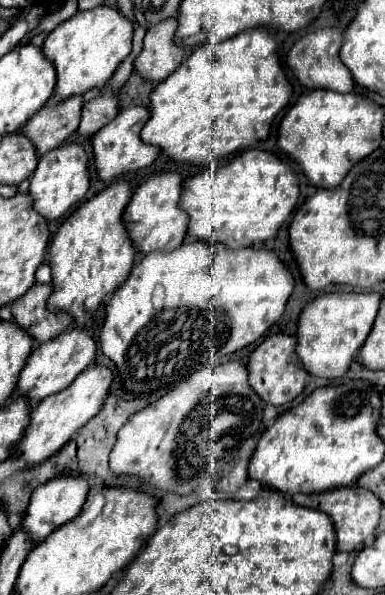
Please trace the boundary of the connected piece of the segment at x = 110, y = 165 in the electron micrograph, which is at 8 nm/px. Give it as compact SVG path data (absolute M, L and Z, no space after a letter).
M126 107L120 109L116 119L112 119L108 125L104 125L98 133L92 135L92 155L94 155L94 165L96 165L96 173L102 181L110 183L112 179L128 173L128 171L138 171L142 167L148 167L154 163L154 159L158 157L160 149L146 145L140 139L140 131L144 127L144 123L150 119L150 111L146 107Z

